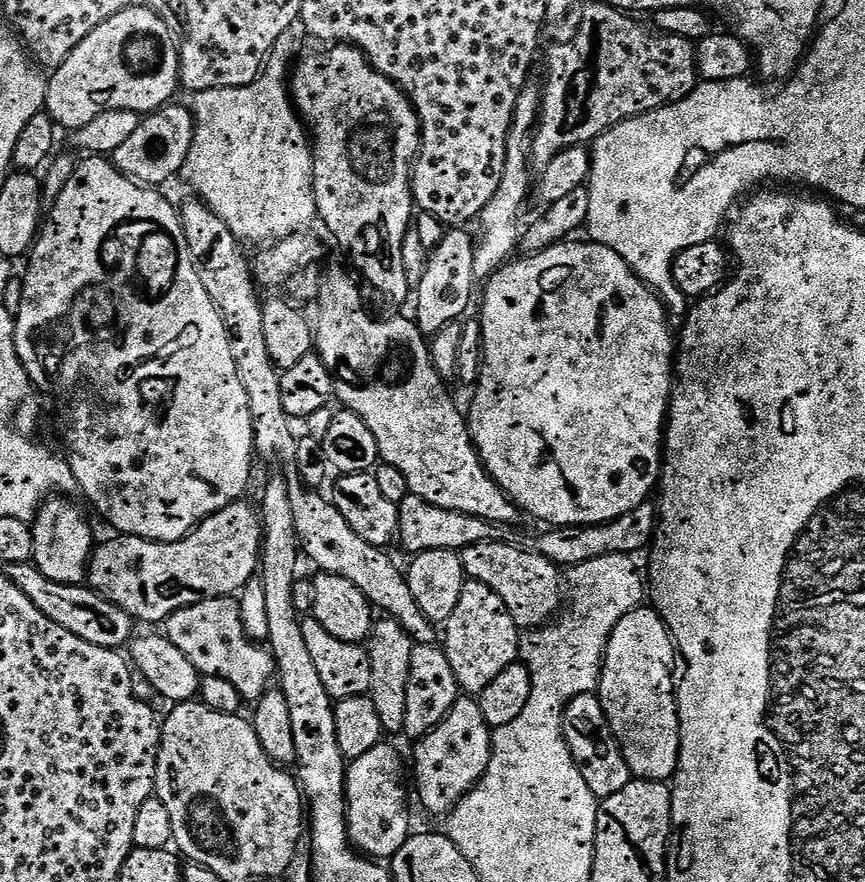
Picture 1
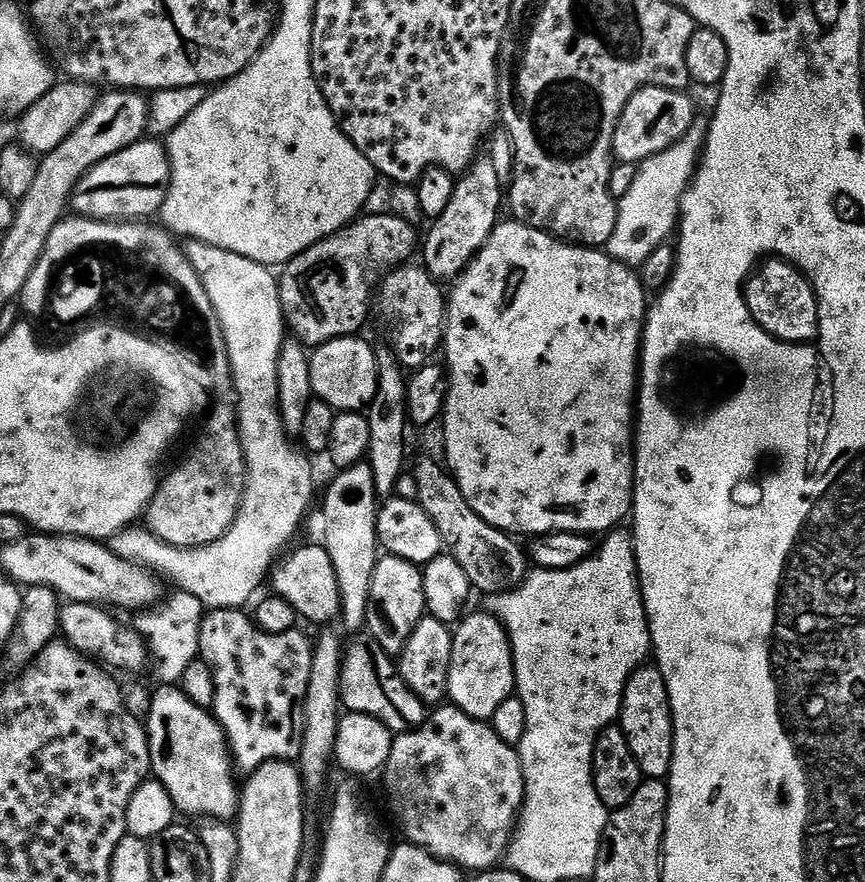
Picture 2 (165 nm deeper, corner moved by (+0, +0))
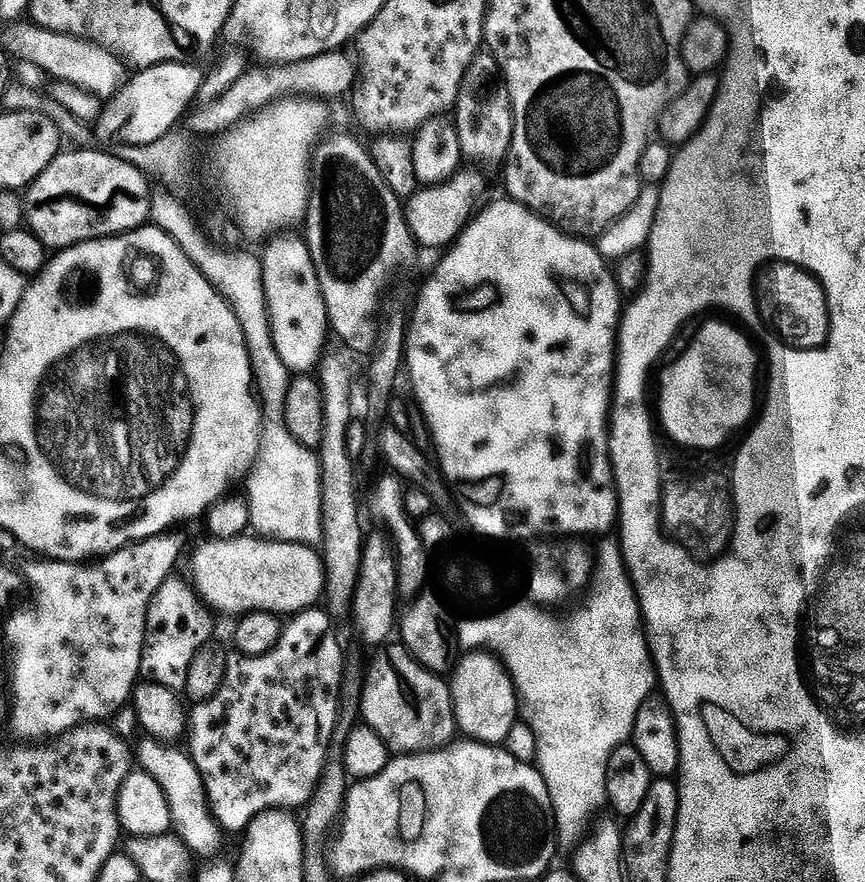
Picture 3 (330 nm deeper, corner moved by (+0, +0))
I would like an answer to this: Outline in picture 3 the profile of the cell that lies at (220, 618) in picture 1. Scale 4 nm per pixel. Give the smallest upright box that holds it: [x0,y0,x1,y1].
[187,606,344,833]

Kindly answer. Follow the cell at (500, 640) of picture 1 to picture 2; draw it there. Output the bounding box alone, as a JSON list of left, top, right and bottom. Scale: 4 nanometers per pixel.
[447,611,516,721]

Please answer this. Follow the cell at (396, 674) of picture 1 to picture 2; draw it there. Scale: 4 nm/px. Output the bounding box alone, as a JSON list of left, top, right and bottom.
[366,555,426,657]

